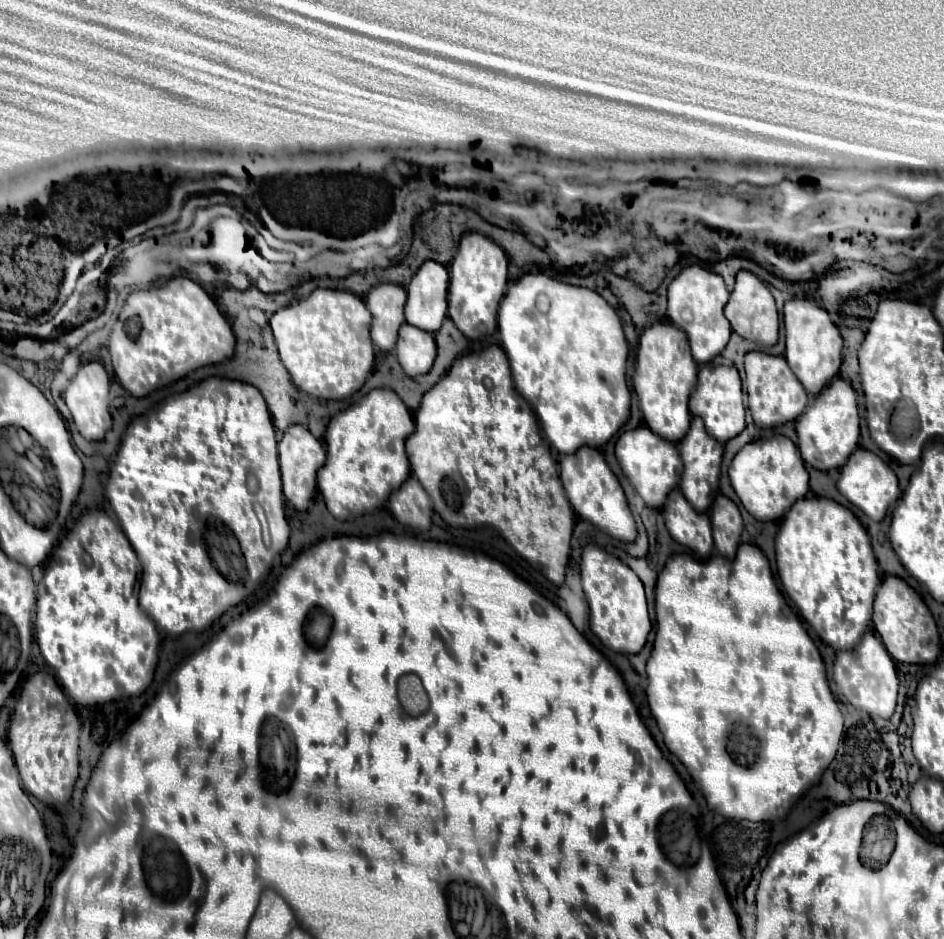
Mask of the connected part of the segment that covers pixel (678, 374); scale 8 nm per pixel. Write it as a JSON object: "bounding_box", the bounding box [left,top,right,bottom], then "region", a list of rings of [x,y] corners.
{"bounding_box":[632,320,698,442],"region":[[[662,320],[642,330],[632,386],[638,396],[644,420],[654,434],[668,438],[670,442],[678,442],[688,432],[688,422],[692,418],[688,410],[688,396],[692,392],[692,386],[696,384],[696,370],[698,364],[690,354],[688,334],[682,328],[674,326],[668,320]]]}

